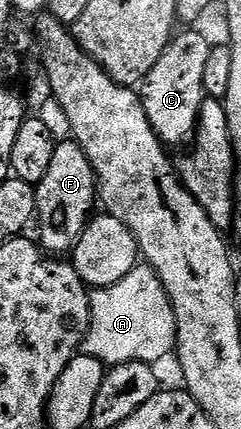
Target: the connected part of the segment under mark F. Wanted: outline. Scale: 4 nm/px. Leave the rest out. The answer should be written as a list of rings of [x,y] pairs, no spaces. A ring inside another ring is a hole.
[[[73,140],[60,141],[53,152],[53,161],[49,163],[49,172],[35,186],[37,196],[37,227],[39,235],[37,241],[44,251],[51,256],[67,256],[72,253],[81,236],[81,232],[87,227],[93,217],[93,211],[97,206],[97,191],[95,188],[95,173],[85,156],[85,152]]]

